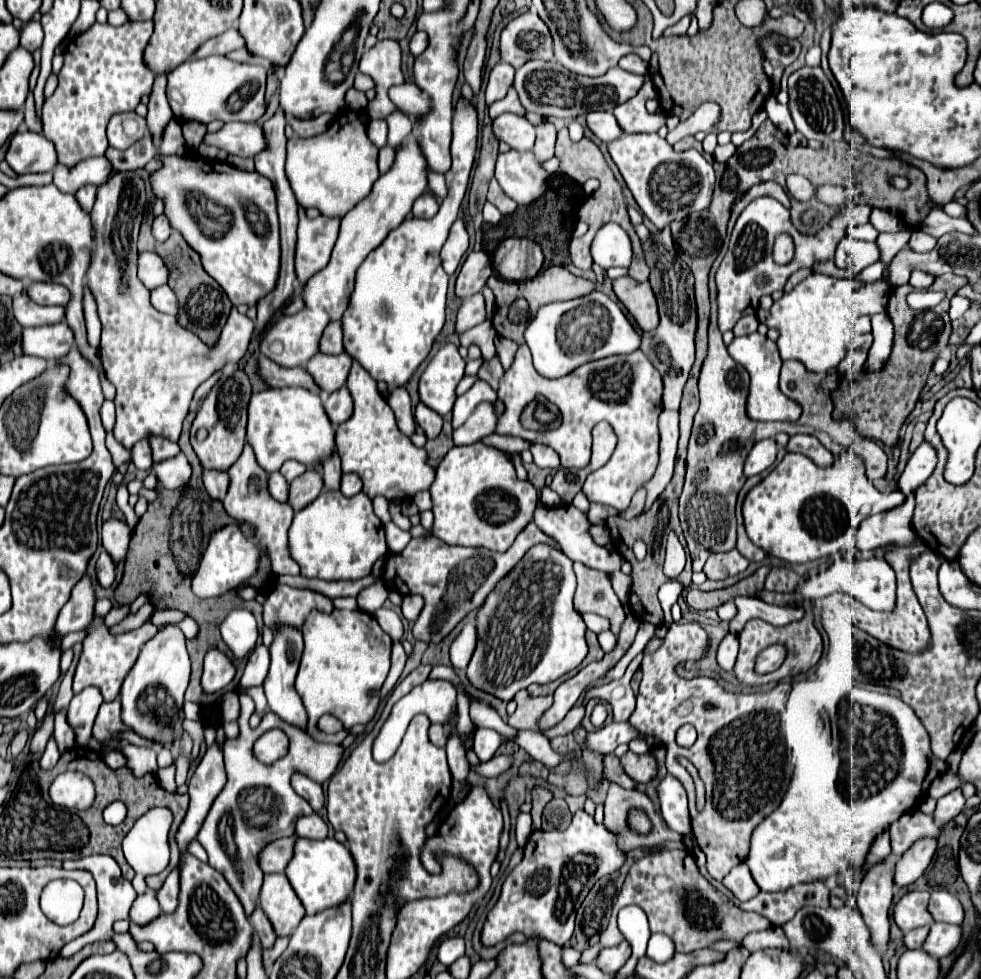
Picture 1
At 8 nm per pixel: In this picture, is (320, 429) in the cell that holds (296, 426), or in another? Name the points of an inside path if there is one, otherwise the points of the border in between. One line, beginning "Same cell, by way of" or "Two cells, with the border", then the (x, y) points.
Same cell, by way of (307, 437)

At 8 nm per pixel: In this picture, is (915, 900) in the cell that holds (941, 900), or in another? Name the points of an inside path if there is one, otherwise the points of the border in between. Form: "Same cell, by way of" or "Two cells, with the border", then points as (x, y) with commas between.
Two cells, with the border (931, 895), (928, 909), (930, 910), (930, 913), (932, 914), (932, 917), (934, 919)

